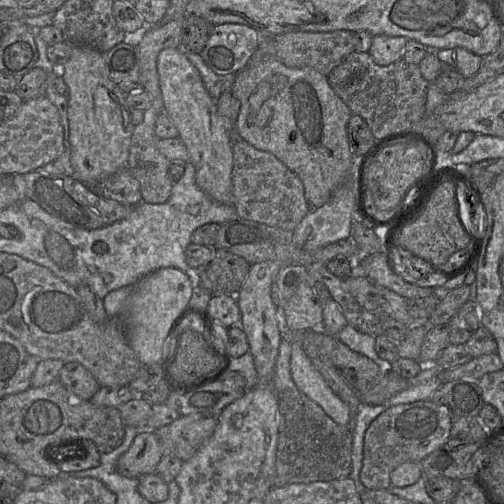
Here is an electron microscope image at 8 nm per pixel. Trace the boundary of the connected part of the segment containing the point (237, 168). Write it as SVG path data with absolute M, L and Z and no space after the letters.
M233 133L232 206L239 218L294 231L310 212L300 178L273 154L258 150Z

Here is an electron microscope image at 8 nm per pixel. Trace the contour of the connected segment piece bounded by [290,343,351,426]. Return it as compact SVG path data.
M291 343L290 371L298 390L318 404L335 423L350 424L349 406L332 391L297 343Z

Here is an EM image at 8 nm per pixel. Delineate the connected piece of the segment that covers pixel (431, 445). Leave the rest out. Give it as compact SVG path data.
M431 400L391 406L376 417L363 440L363 464L360 483L370 491L388 490L390 474L405 462L421 462L427 455L444 445L450 438L452 417L443 406Z

